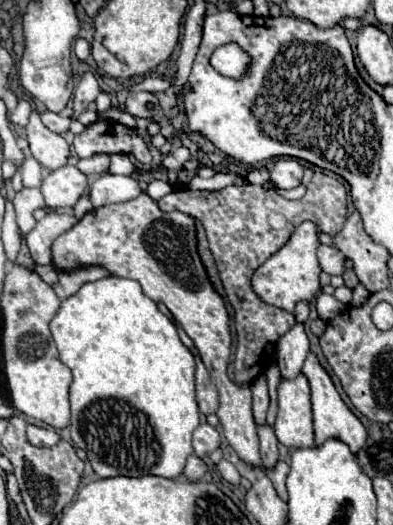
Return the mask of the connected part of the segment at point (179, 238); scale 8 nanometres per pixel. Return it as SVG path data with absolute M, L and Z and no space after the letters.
M147 193L127 201L103 205L89 211L75 227L53 241L53 267L57 271L75 271L81 267L103 267L115 277L127 277L141 283L143 293L163 303L181 323L183 331L193 339L201 359L211 373L219 391L217 417L229 445L247 463L261 465L257 425L251 413L251 389L237 385L227 377L231 357L229 313L223 297L215 291L197 251L195 219L181 211L165 213Z

